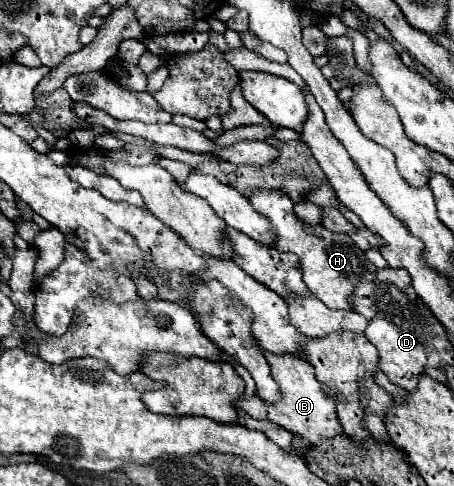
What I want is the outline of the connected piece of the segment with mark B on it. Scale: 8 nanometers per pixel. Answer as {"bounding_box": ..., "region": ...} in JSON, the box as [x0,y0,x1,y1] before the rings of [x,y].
{"bounding_box":[238,351,344,445],"region":[[[264,351],[264,357],[268,359],[268,365],[272,367],[272,377],[274,381],[280,385],[282,391],[282,399],[274,405],[266,405],[264,401],[260,401],[256,395],[250,399],[240,399],[238,407],[244,409],[248,415],[252,415],[254,419],[266,419],[276,423],[278,427],[300,435],[302,439],[306,439],[310,445],[320,445],[326,439],[332,439],[334,435],[344,433],[342,425],[338,421],[336,415],[336,399],[328,397],[324,385],[320,381],[316,381],[314,375],[314,367],[300,357],[290,357],[290,355],[272,355],[270,351]]]}

